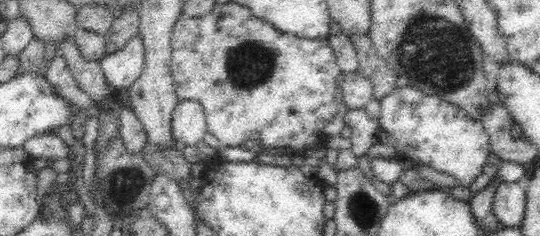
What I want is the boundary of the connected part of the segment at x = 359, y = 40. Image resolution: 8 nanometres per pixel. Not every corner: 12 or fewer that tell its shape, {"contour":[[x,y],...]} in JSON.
{"contour":[[368,34],[350,35],[359,72],[373,98],[397,88],[396,72],[378,56]]}

